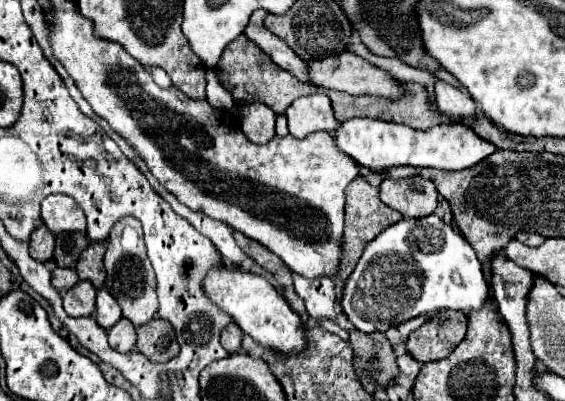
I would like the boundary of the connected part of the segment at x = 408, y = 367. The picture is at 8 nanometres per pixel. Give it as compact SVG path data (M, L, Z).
M409 353L397 357L397 365L399 365L399 371L405 373L411 381L415 381L417 375L419 375L419 371L421 371L421 363L417 359L413 359Z

